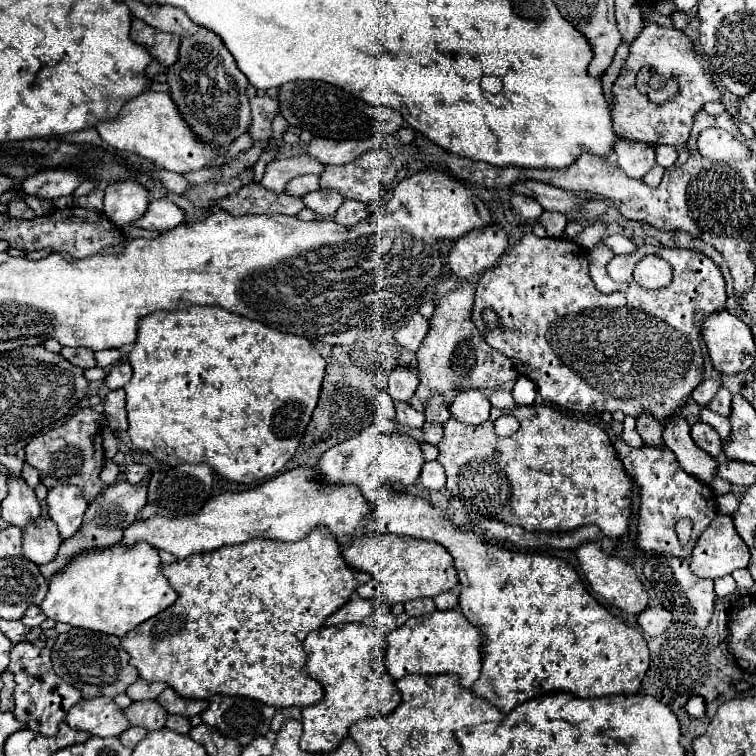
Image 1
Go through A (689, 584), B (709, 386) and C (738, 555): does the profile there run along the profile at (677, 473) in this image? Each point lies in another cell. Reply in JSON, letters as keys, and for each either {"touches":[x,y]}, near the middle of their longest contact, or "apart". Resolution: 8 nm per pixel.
{"A":{"touches":[667,554]},"B":"apart","C":{"touches":[699,536]}}

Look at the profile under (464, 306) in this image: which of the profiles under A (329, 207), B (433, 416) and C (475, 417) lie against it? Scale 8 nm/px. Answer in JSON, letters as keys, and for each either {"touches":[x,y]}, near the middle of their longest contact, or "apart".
{"A":"apart","B":{"touches":[440,395]},"C":{"touches":[467,388]}}

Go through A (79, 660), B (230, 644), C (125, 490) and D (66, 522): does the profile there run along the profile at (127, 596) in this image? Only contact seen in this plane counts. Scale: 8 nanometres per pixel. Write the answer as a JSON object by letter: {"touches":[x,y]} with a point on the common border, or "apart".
{"A":{"touches":[96,631]},"B":{"touches":[164,608]},"C":{"touches":[82,553]},"D":"apart"}

